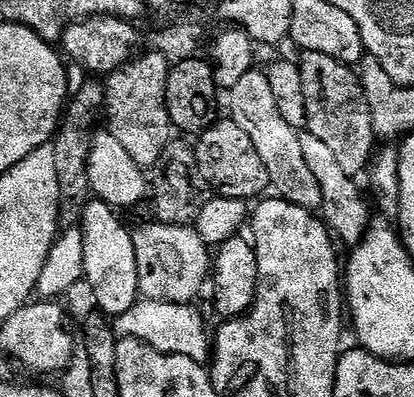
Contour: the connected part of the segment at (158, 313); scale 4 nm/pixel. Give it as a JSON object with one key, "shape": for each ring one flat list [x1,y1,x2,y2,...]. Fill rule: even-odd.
{"shape":[[140,299,139,303,125,310,125,314,114,317,113,323,120,337,137,336,163,352,188,356,202,365,206,365,212,359,212,333,207,333,207,324,203,321,202,314,191,304]]}

